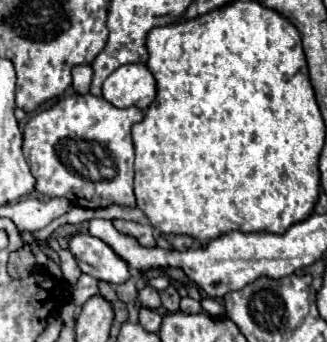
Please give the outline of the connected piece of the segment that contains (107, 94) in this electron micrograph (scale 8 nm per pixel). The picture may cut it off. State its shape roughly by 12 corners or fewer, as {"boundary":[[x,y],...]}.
{"boundary":[[126,64],[102,84],[118,108],[146,110],[156,80],[144,64]]}

